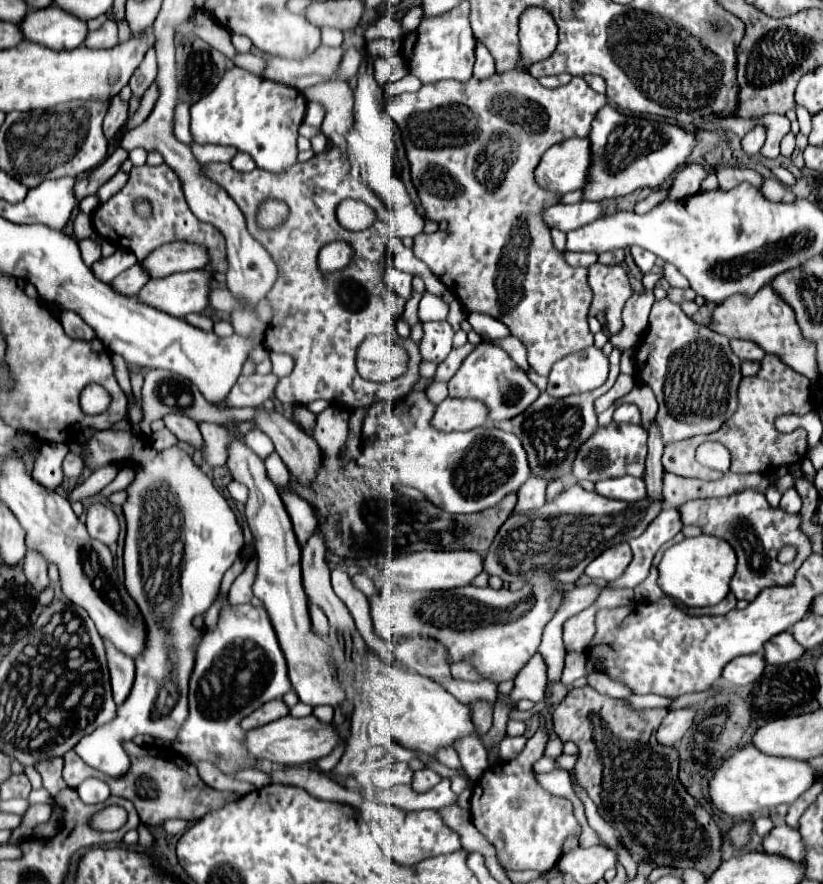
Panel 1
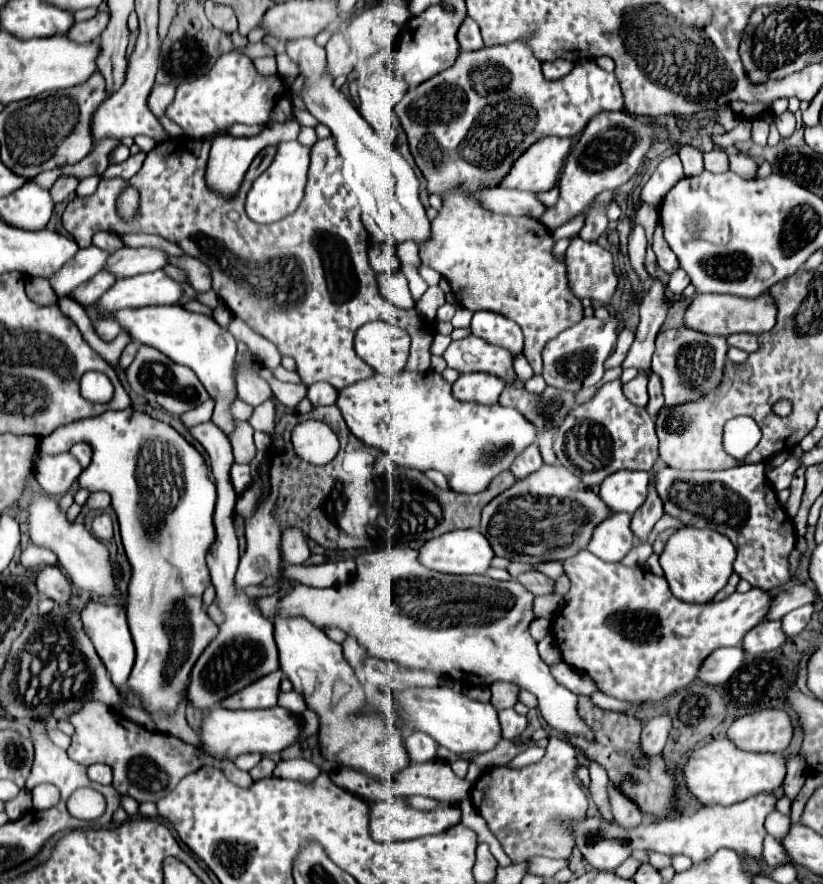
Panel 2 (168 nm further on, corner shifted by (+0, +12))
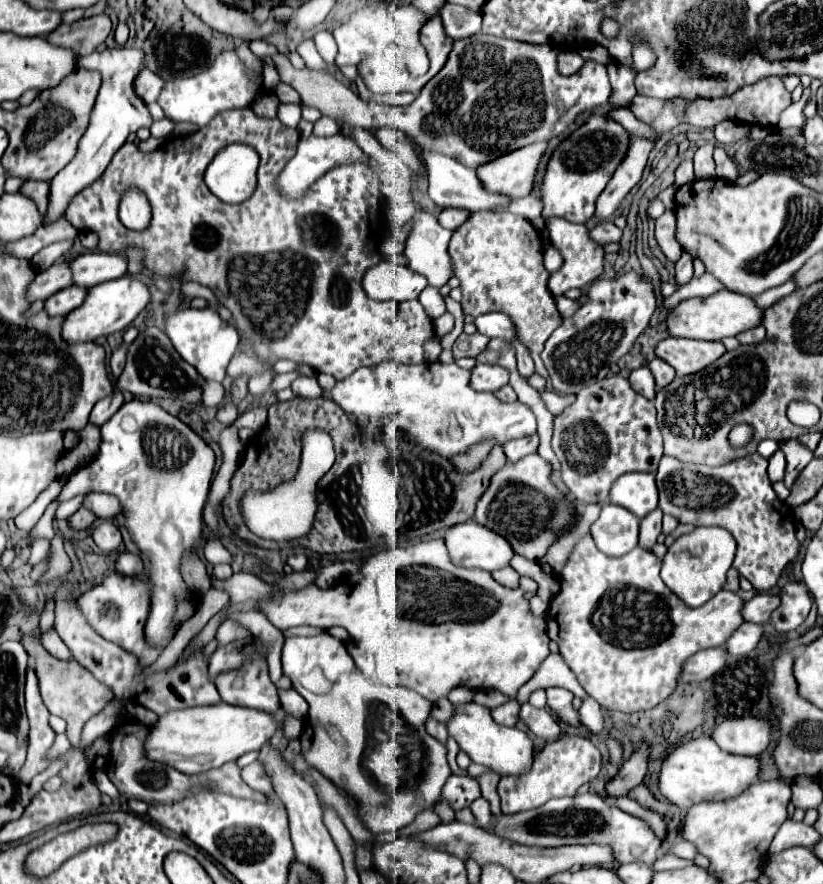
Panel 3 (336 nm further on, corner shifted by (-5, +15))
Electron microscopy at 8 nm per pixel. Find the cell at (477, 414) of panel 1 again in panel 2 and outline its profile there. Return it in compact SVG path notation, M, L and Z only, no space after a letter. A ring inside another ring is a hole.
M464 373L452 387L456 399L476 403L496 403L504 385L506 385L504 379L490 373Z

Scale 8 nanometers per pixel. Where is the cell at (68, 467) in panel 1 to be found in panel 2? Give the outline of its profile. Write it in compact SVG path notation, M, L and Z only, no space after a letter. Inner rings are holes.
M76 443L76 445L70 449L70 453L72 453L74 457L78 457L78 461L82 461L84 467L86 467L86 465L90 463L90 459L92 459L92 447L90 447L88 443Z

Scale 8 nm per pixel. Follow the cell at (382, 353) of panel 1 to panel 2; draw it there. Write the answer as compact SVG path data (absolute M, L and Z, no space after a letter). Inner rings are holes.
M382 321L366 323L364 327L358 329L356 339L354 339L354 345L356 345L356 353L358 353L358 357L360 357L362 361L366 361L366 363L374 369L375 373L372 377L368 377L368 379L356 381L356 383L352 383L352 385L340 389L340 391L338 391L336 407L340 409L340 413L342 413L344 421L346 421L346 425L350 427L350 431L352 431L360 441L364 441L364 443L370 445L370 447L384 449L396 465L402 465L402 467L416 467L416 469L420 469L420 471L438 469L438 471L442 471L442 473L446 475L446 479L448 479L448 483L450 483L450 487L452 487L454 491L458 491L458 493L478 493L478 491L482 491L482 489L488 487L488 483L490 483L490 479L494 479L494 475L498 475L498 473L502 473L504 469L508 469L510 463L516 459L518 453L522 453L528 445L534 443L534 439L536 439L536 427L534 427L534 425L532 425L532 423L530 423L530 421L528 421L520 411L516 411L516 409L512 409L512 407L502 407L500 403L494 403L494 405L482 405L482 403L458 401L458 399L454 399L454 395L452 395L452 383L446 383L444 377L442 377L440 373L436 373L436 371L426 371L426 373L406 371L405 365L406 359L408 359L408 351L410 351L410 337L408 337L408 333L406 333L404 329L392 327L392 325L382 323Z

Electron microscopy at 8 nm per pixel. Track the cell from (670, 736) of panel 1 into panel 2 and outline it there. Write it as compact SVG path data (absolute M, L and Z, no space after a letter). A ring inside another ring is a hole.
M658 715L644 725L642 735L640 735L640 751L644 757L650 759L650 757L662 753L670 727L672 727L672 723L670 723L668 715Z

